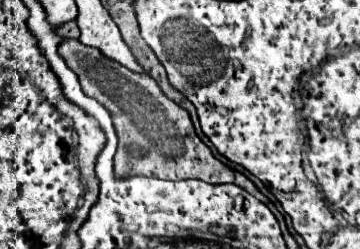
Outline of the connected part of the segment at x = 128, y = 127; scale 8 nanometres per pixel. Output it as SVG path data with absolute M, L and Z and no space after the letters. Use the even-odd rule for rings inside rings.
M72 38L60 42L60 56L80 78L82 90L90 98L94 96L112 114L118 134L118 150L114 156L116 178L156 176L162 180L198 178L210 184L232 182L270 206L270 200L254 186L254 182L250 182L242 172L234 172L212 154L212 150L196 136L188 110L162 94L160 86L148 74L134 74L126 66L104 58L96 48L84 46Z

